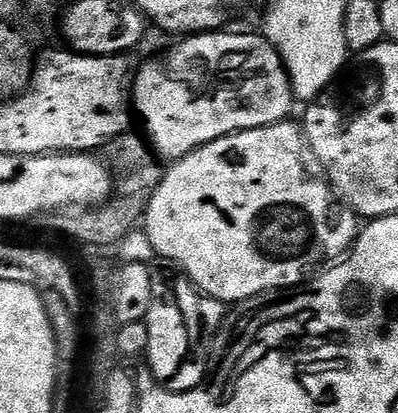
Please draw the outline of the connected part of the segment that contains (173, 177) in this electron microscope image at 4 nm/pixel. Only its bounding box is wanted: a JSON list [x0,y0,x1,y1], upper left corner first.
[142,120,358,304]

